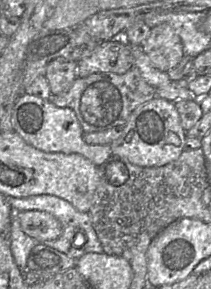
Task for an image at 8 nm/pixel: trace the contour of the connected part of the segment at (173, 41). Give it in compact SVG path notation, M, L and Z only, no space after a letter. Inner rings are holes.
M167 23L151 28L150 35L141 48L153 67L165 73L175 68L184 57L179 35Z

